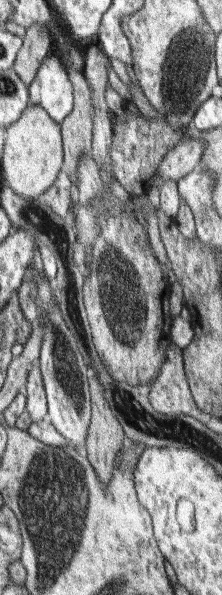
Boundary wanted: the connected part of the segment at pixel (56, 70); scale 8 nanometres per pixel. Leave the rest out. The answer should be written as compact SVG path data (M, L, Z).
M52 53L42 62L28 86L28 95L30 105L42 107L59 125L72 112L73 85L58 54Z

